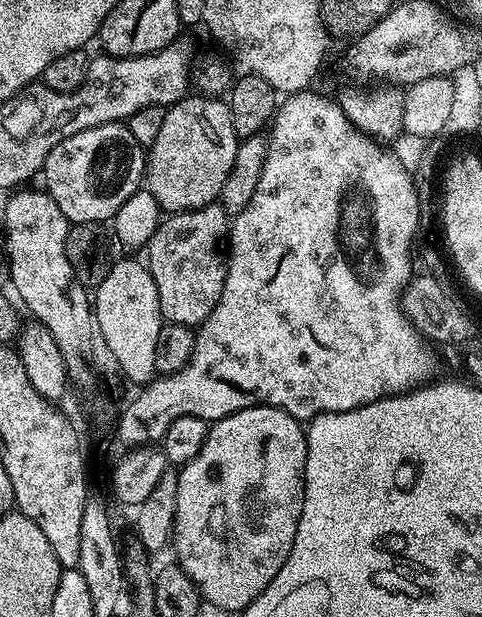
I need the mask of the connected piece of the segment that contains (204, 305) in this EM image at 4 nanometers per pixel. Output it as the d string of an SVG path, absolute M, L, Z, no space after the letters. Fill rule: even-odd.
M217 202L198 210L171 213L146 240L146 265L158 288L163 319L170 324L199 326L214 310L224 285L230 217Z

